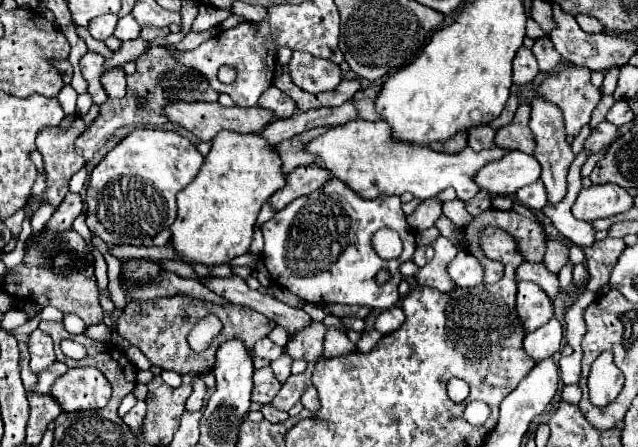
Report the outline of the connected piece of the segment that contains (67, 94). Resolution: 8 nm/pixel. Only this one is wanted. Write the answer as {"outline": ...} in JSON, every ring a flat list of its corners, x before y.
{"outline":[[65,84,59,92,57,98,64,108,64,113,68,116,74,116,76,113,76,101,78,94,70,84]]}

